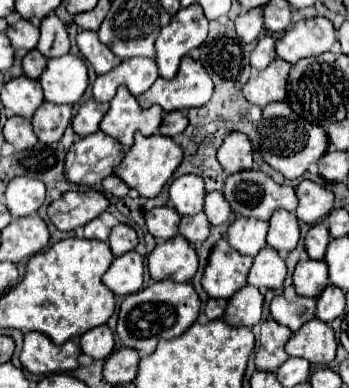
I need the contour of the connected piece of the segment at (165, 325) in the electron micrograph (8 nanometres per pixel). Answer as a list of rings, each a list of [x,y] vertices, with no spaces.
[[[161,280],[151,282],[147,288],[127,296],[119,310],[119,322],[117,322],[117,334],[121,342],[129,348],[139,350],[139,354],[151,354],[157,346],[157,342],[171,340],[181,336],[189,330],[189,326],[199,316],[199,296],[191,282],[173,282],[173,280]]]

